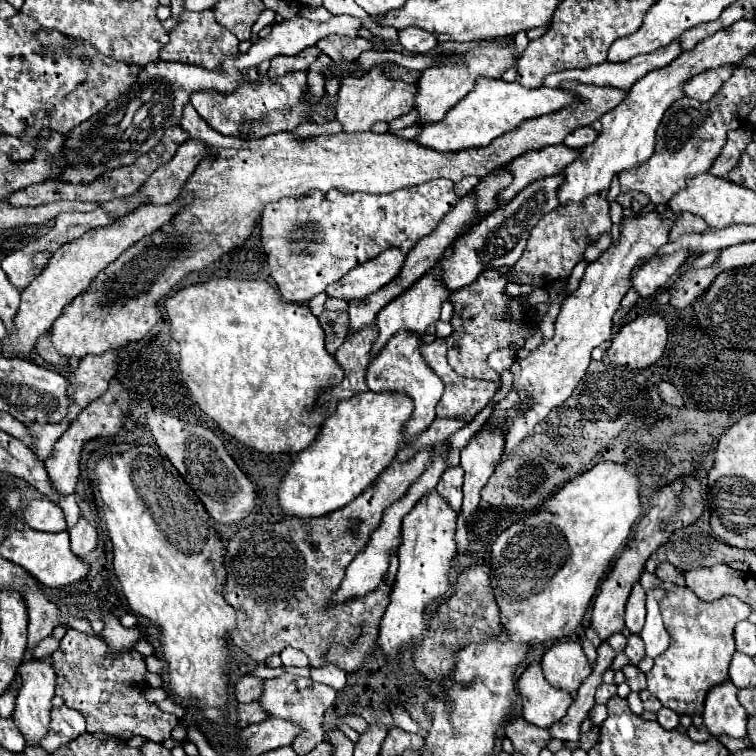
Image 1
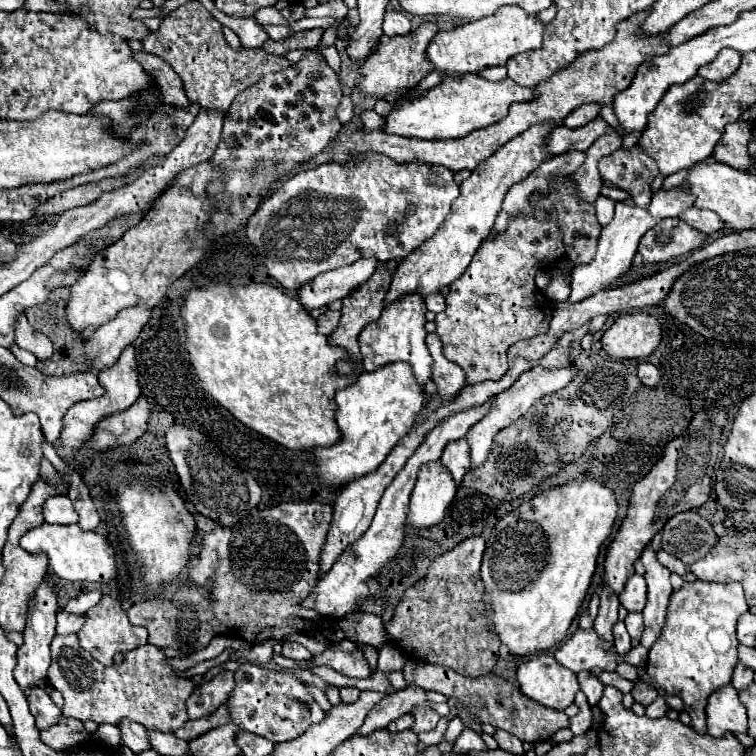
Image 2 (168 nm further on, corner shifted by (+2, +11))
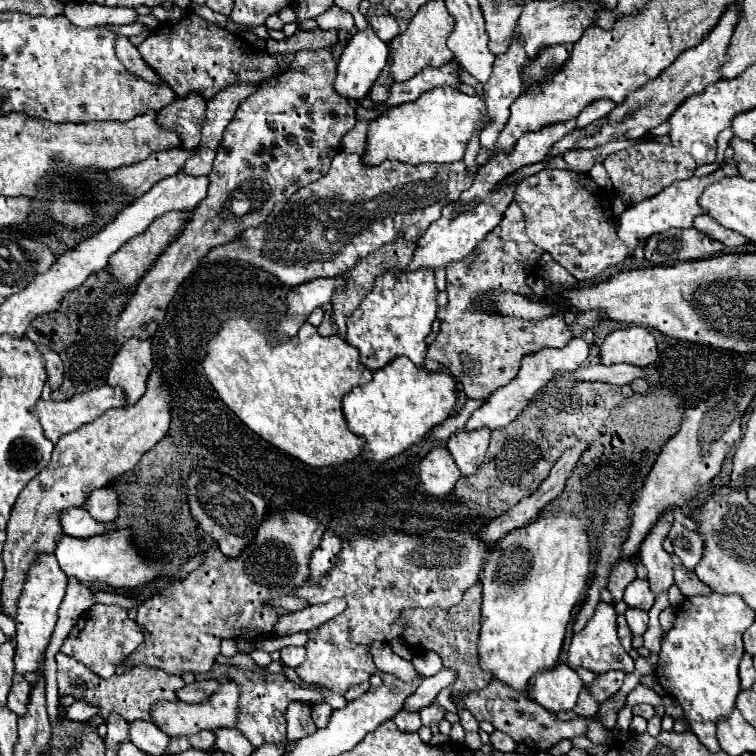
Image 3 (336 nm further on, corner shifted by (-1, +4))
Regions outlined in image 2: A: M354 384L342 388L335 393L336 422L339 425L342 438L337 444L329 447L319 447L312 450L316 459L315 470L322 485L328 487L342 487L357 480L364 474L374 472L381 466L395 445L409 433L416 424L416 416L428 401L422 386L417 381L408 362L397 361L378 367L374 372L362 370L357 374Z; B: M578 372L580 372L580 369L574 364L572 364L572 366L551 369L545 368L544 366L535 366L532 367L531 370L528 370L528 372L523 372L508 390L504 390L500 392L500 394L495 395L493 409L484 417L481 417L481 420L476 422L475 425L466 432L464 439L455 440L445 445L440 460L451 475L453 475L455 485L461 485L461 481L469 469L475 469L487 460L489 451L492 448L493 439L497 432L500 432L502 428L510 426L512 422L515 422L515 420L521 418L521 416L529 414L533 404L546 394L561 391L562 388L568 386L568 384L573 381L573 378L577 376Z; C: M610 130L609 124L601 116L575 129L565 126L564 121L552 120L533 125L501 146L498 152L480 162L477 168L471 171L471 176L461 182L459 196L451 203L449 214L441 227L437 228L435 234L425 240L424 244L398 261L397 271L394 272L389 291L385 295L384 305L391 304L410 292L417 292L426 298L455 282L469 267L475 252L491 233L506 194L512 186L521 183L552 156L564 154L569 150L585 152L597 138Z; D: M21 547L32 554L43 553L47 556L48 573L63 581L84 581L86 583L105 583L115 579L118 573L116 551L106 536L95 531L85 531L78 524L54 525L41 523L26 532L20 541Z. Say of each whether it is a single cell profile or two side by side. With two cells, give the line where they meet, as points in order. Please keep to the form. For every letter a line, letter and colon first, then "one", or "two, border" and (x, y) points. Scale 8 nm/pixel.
A: one
B: two, border (464, 438), (469, 448), (471, 468)
C: two, border (563, 125), (557, 125), (547, 136), (546, 148), (552, 155)
D: one

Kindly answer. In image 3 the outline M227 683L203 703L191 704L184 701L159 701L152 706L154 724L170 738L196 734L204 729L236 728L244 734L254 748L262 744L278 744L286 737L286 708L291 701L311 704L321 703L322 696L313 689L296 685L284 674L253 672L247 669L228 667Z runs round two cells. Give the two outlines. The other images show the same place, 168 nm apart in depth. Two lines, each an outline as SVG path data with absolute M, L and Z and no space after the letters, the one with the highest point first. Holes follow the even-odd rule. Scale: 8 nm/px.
M228 667L226 671L229 680L240 685L240 699L238 703L238 723L235 727L244 734L254 748L260 748L262 744L278 744L286 737L286 708L291 701L303 701L311 704L321 703L322 696L313 689L296 685L284 674L269 672L253 672L247 669Z
M228 680L227 683L221 684L219 690L203 703L191 704L179 700L177 702L156 702L152 706L153 723L164 733L167 733L170 738L196 734L204 729L235 728L238 723L240 689L238 683Z

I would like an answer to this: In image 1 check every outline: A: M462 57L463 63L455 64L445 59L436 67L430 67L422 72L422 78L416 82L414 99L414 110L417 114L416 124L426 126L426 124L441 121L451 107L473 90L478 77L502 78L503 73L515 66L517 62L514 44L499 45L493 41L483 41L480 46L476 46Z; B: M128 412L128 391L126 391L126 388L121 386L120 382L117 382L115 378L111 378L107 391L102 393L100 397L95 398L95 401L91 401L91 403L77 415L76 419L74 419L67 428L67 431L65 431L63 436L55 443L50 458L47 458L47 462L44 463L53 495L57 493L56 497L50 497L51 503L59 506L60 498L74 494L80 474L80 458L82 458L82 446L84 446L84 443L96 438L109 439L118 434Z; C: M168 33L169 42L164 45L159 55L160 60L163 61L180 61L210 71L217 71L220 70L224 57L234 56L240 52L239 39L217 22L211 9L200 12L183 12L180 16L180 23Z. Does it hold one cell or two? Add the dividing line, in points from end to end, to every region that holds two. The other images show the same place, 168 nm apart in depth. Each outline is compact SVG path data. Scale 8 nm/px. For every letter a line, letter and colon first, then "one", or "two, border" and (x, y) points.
A: one
B: one
C: one

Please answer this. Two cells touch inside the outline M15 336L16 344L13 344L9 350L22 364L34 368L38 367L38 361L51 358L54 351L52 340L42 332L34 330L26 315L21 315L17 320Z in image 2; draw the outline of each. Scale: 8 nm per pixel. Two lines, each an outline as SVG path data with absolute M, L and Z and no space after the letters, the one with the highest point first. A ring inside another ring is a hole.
M21 315L20 319L17 320L15 336L17 346L27 352L31 352L38 361L51 358L54 351L52 340L42 332L34 330L30 326L26 315Z
M17 343L13 344L9 350L13 352L15 358L17 358L17 360L19 360L19 362L22 364L31 366L31 368L38 367L38 360L35 358L35 355L31 354L31 352L27 352L26 350L19 348L19 346L17 346Z

